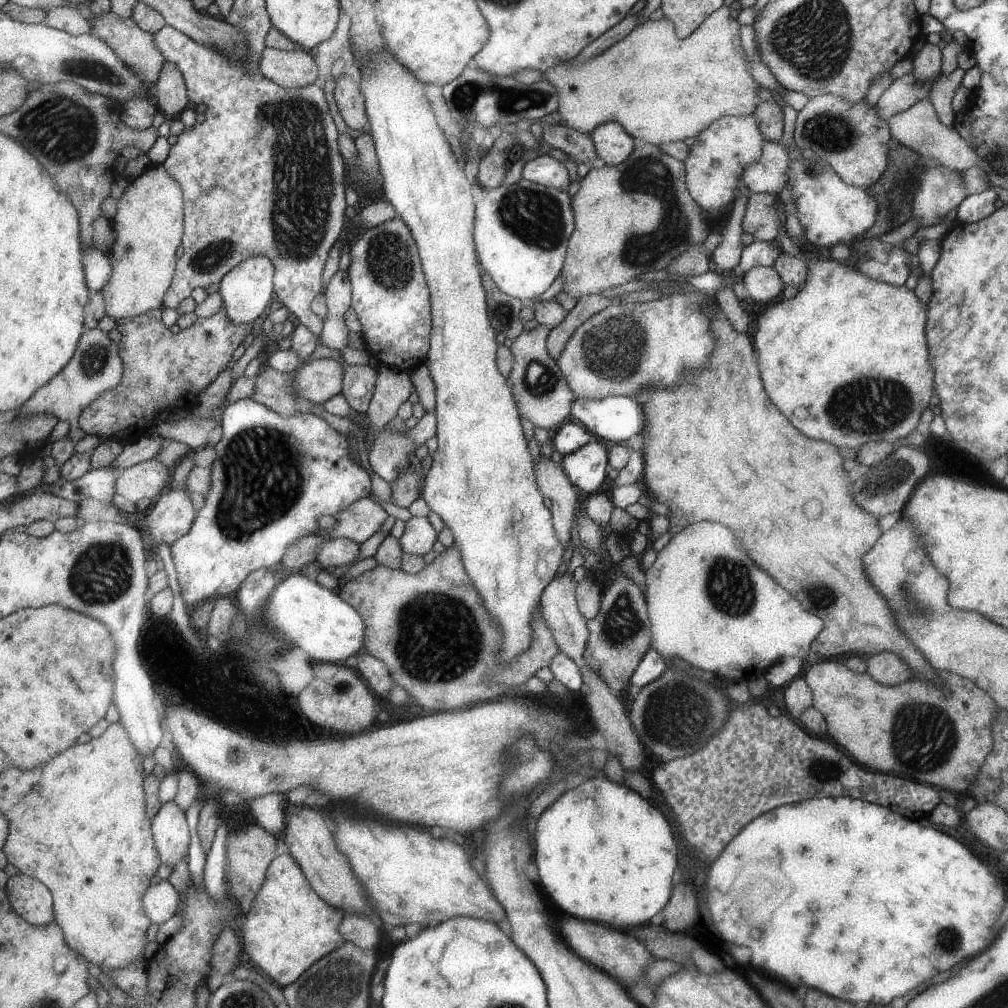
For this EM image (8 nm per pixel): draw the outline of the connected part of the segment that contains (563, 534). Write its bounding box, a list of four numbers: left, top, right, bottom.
[537,456,580,553]

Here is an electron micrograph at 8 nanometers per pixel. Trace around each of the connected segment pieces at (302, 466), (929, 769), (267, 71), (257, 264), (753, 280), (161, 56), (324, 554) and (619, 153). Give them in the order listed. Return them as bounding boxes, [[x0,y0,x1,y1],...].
[[170,398,371,610],[805,659,1000,792],[261,48,318,89],[219,255,275,324],[743,267,784,302],[89,11,166,92],[315,538,360,570],[590,122,636,166]]

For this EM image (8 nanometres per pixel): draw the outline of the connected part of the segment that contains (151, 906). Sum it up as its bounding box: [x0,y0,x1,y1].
[143,880,179,925]

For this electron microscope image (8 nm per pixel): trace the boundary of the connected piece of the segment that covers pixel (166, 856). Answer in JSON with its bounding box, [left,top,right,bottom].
[152,801,190,868]

